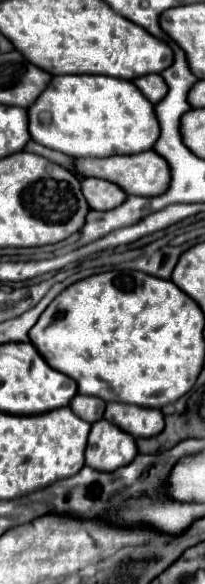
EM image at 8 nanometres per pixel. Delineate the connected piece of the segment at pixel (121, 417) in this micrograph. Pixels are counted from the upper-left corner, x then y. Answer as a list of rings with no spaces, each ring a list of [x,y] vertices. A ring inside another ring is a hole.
[[[110,402],[104,418],[134,438],[152,438],[164,430],[164,416],[160,410],[142,410],[140,406]]]

